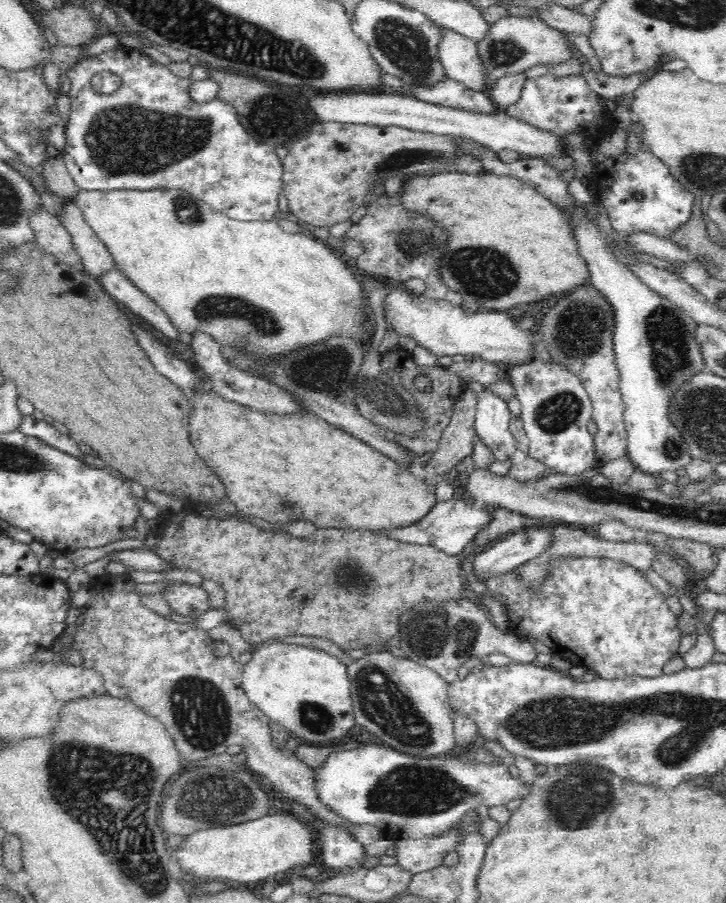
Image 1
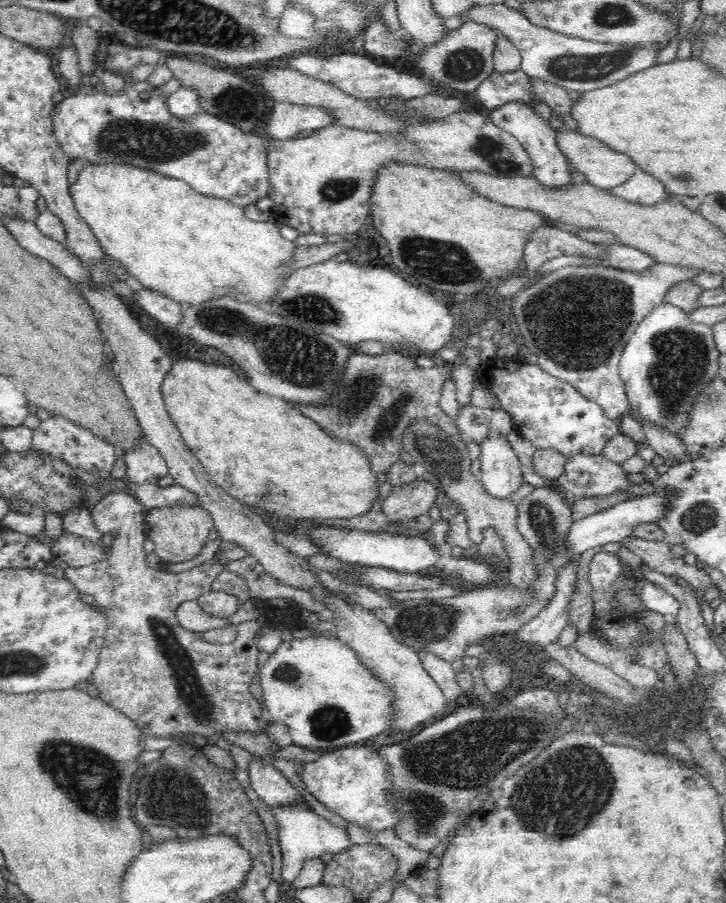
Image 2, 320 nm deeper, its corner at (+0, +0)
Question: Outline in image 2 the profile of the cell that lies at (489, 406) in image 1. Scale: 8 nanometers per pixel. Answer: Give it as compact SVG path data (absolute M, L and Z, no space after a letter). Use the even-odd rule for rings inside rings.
M494 430L488 432L486 440L480 442L480 480L486 487L486 491L495 498L509 498L524 482L522 481L522 464L520 457L513 450L513 445L507 440L506 436L496 434Z

